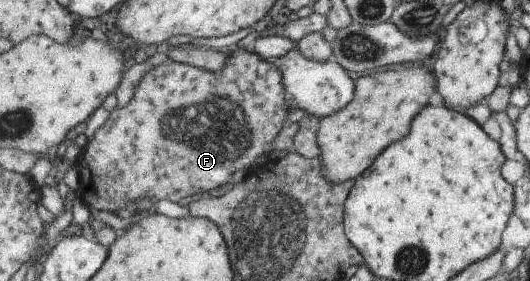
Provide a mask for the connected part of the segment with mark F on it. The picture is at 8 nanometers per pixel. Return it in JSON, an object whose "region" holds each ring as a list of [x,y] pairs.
{"region":[[[240,48],[232,57],[226,61],[226,67],[220,73],[210,73],[190,64],[183,64],[174,61],[170,63],[162,63],[153,70],[144,75],[139,86],[135,89],[131,103],[125,105],[124,108],[115,108],[109,116],[109,119],[103,126],[100,126],[94,134],[91,144],[87,144],[84,151],[84,161],[82,161],[81,183],[82,199],[85,205],[90,207],[90,211],[120,211],[122,207],[129,209],[137,217],[136,210],[133,208],[134,201],[138,197],[150,197],[153,207],[158,205],[158,201],[182,201],[182,205],[186,205],[186,201],[198,201],[198,197],[203,194],[215,195],[225,188],[232,185],[232,177],[236,171],[247,171],[254,167],[254,163],[258,161],[258,157],[267,156],[274,149],[274,141],[278,139],[280,131],[284,129],[286,117],[288,117],[288,105],[286,105],[286,86],[282,79],[282,71],[270,63],[264,61],[262,57],[254,51],[246,51]]]}

